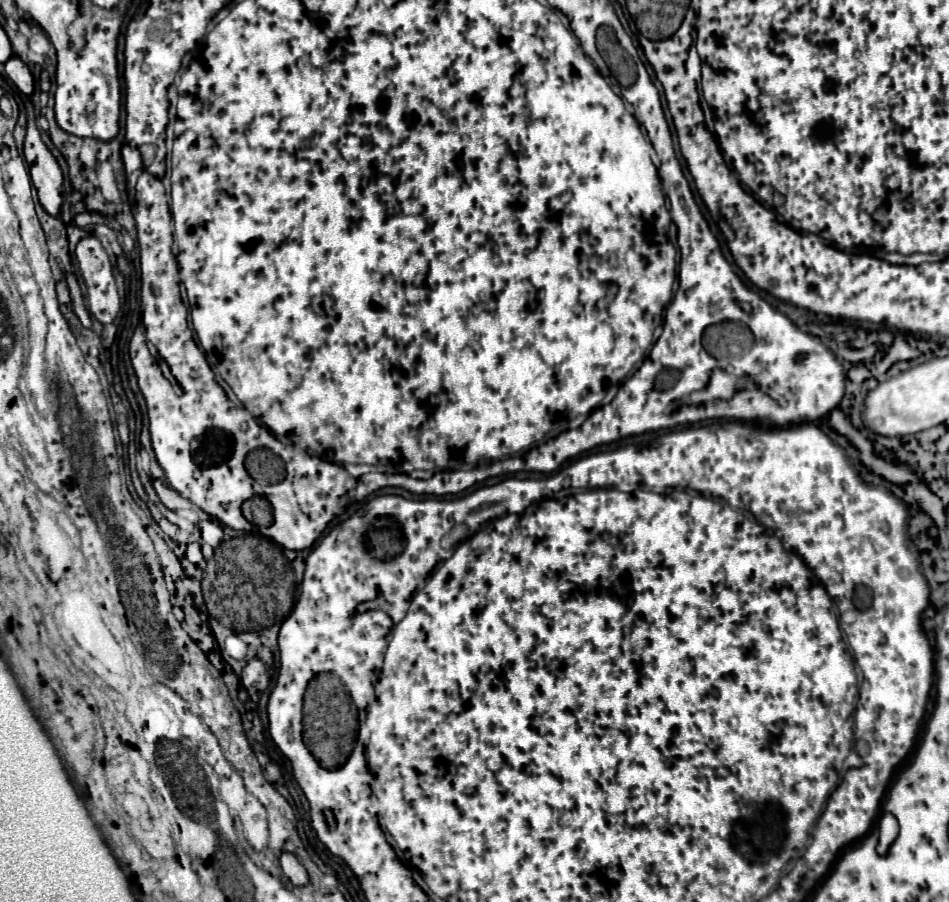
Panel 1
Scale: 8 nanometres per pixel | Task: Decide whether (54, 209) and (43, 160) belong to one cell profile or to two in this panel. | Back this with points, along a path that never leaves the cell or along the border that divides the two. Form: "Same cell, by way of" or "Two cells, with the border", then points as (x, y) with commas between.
Same cell, by way of (54, 185)

